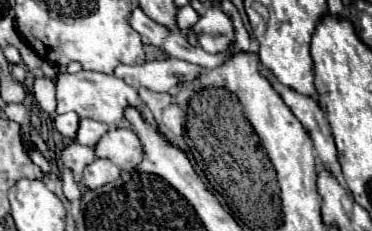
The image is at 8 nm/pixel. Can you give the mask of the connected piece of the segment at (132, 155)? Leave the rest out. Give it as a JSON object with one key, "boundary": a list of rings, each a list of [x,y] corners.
{"boundary":[[[110,129],[96,145],[96,157],[110,159],[120,169],[134,169],[142,161],[142,145],[132,129]]]}

